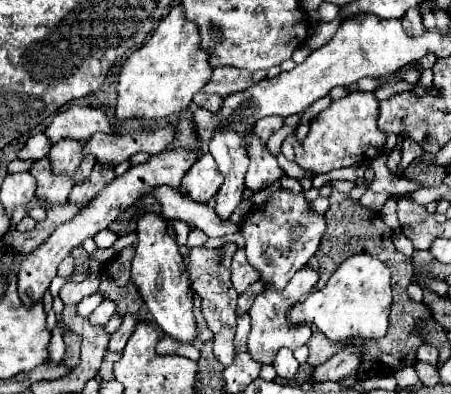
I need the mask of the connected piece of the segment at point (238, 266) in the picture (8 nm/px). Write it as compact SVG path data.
M237 249L235 257L233 257L233 265L231 265L231 283L233 283L235 291L245 293L257 279L259 279L259 273L249 267L249 263L245 259L245 251Z

